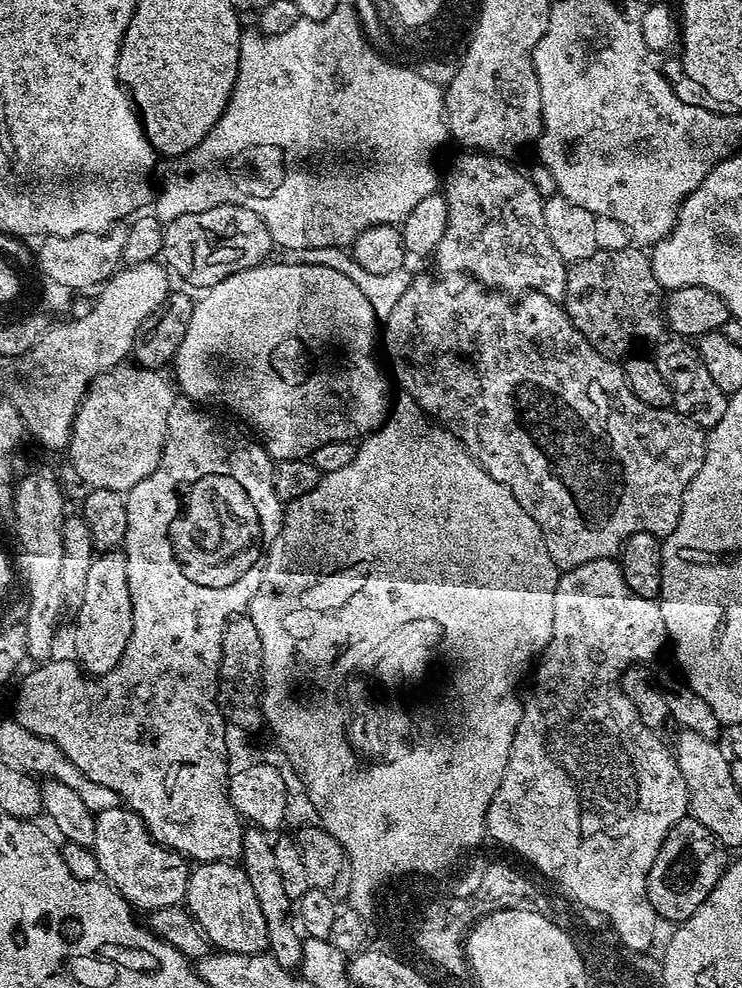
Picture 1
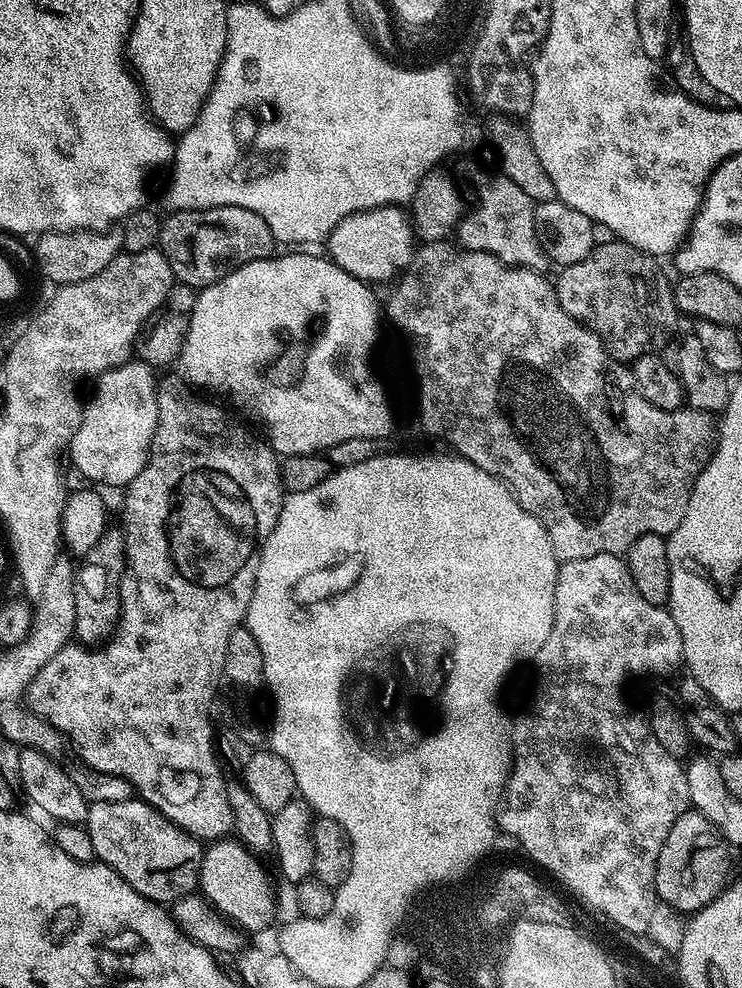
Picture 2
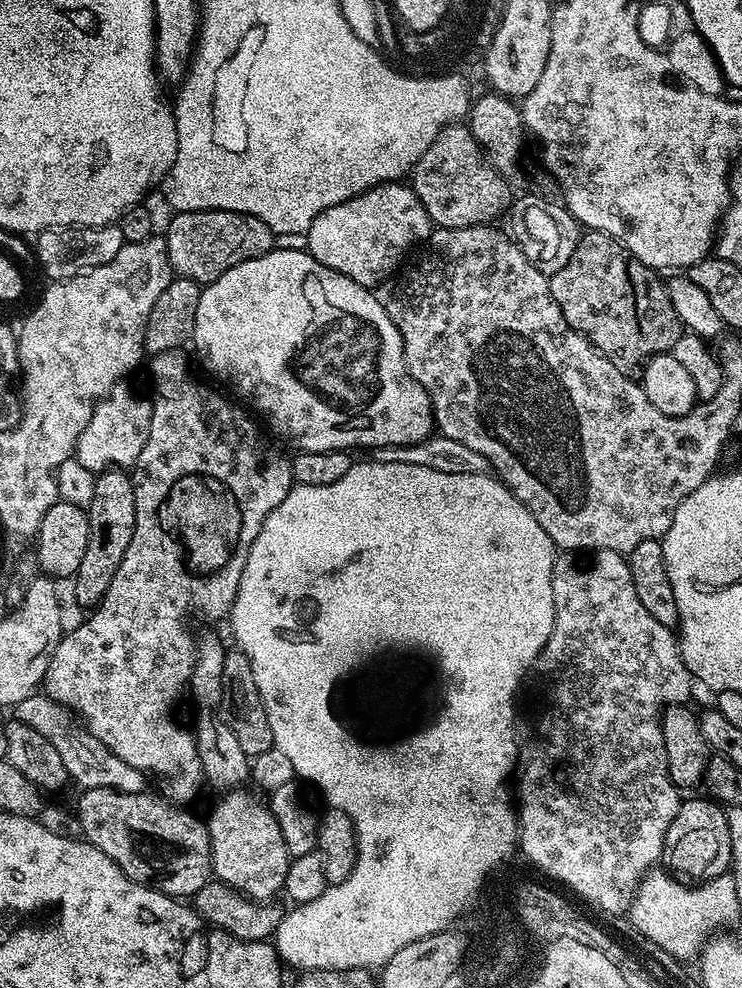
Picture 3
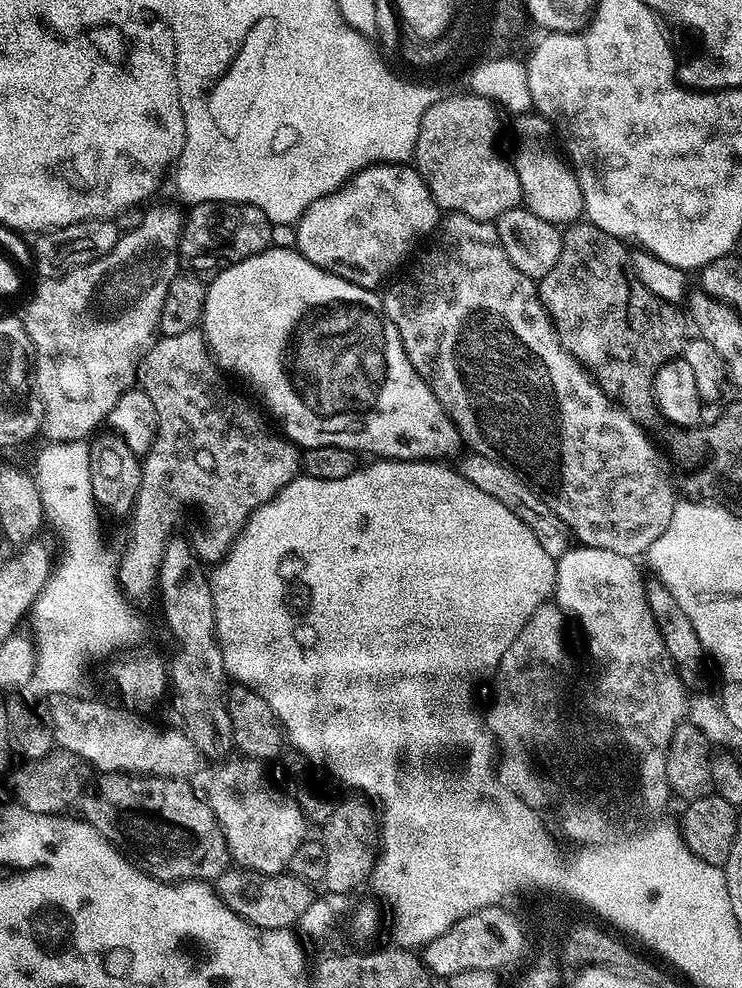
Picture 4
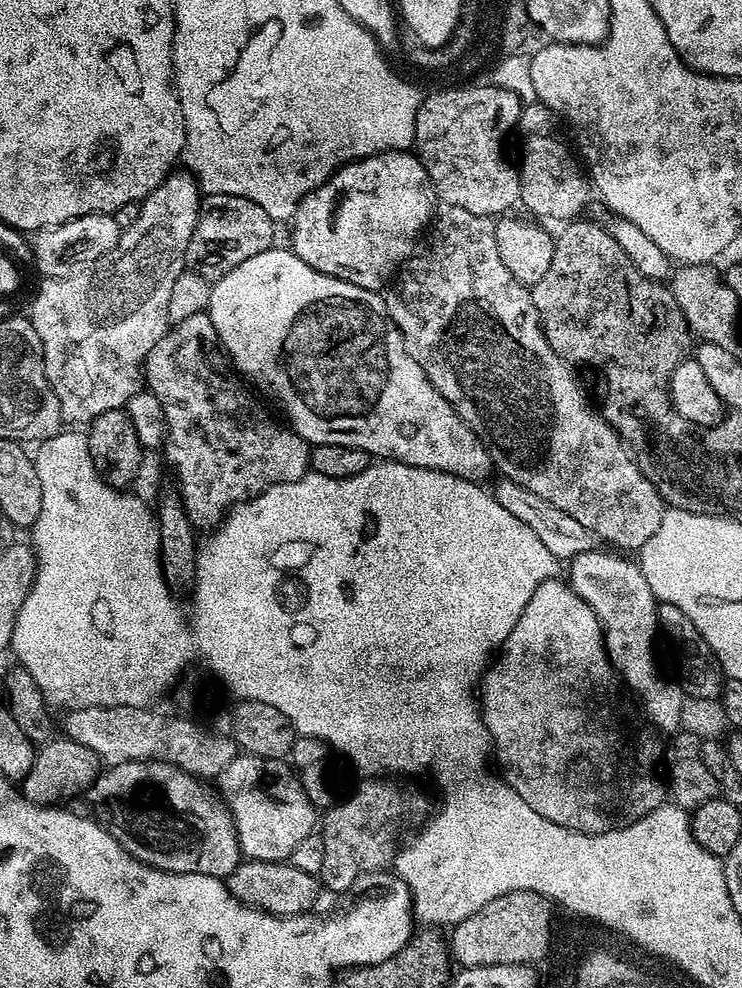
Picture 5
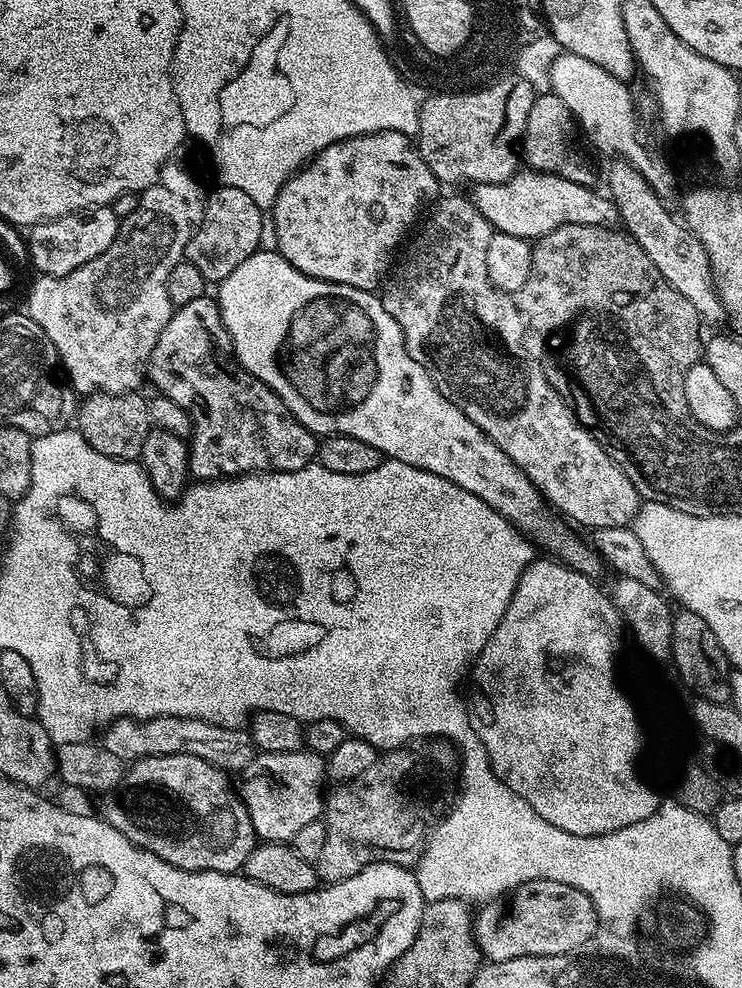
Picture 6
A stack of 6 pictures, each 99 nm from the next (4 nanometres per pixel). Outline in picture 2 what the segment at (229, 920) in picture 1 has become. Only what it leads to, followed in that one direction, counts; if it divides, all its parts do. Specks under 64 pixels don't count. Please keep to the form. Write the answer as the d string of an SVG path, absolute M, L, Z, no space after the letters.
M221 838L205 847L200 863L199 891L223 916L248 934L270 927L276 916L276 892L260 860L257 853L239 840Z

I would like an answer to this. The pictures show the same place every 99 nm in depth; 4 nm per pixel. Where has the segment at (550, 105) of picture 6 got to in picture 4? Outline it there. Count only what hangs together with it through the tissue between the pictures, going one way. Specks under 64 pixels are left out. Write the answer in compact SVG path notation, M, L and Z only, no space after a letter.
M537 112L520 114L514 120L516 148L512 163L520 180L523 205L540 218L557 226L568 226L581 219L584 210L581 186L572 166L550 146L554 129Z

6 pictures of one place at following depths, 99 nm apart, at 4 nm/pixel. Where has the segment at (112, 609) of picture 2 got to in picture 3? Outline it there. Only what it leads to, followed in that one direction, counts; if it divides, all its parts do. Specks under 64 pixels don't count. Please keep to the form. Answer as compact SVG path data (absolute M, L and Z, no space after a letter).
M109 468L99 473L96 476L96 485L92 488L92 501L86 505L86 511L90 538L86 558L82 558L82 566L74 583L76 583L77 602L96 606L110 590L110 582L114 582L114 574L122 566L122 558L126 558L126 546L130 546L130 538L134 534L135 479L127 471L119 468Z

